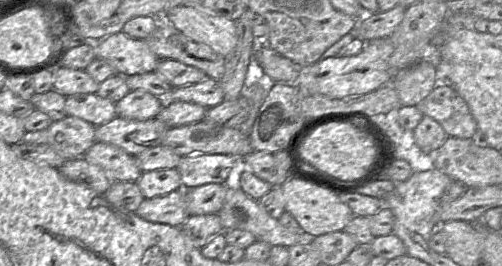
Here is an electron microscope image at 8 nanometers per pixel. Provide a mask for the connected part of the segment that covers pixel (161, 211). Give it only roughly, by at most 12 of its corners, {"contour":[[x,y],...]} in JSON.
{"contour":[[186,190],[145,198],[135,213],[180,227],[190,216]]}

